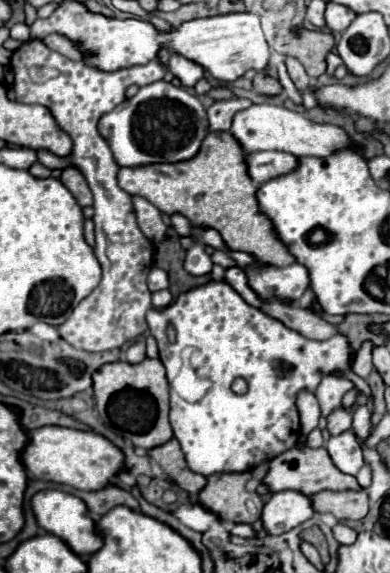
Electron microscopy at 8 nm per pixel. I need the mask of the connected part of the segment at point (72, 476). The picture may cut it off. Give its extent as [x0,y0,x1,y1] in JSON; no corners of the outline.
[22,426,124,490]

